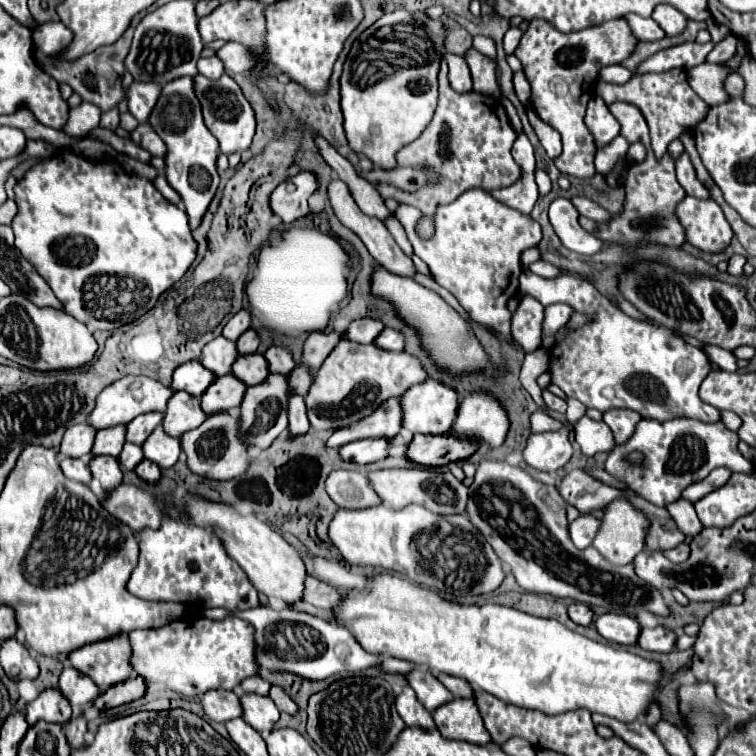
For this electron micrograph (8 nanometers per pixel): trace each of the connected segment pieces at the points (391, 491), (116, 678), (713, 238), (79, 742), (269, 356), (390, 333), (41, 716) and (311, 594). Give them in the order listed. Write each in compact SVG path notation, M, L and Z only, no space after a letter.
M381 469L367 473L371 487L381 497L381 501L393 509L403 509L405 505L417 503L437 515L453 515L463 513L469 489L457 481L449 471L429 471L429 469Z
M119 633L75 649L69 653L69 663L83 675L89 675L101 691L107 691L131 677L133 669L129 669L125 657L129 657L129 641L125 633Z
M685 197L681 201L681 205L677 207L677 217L679 217L679 221L683 223L683 227L687 231L687 241L691 245L695 245L697 249L701 249L701 251L709 251L709 253L723 251L734 235L731 231L731 225L727 225L727 219L725 219L721 207L713 199L701 201L701 199L695 199L695 197Z
M75 715L71 717L71 721L63 727L65 731L65 737L67 737L67 743L71 749L79 749L83 747L83 735L87 731L87 723L85 723L85 717L83 715Z
M273 345L265 351L265 359L269 363L269 371L275 371L275 373L285 373L289 375L293 371L293 367L297 365L291 351L287 347L279 347L279 345Z
M387 327L381 333L381 337L377 337L375 345L381 345L383 349L389 349L389 351L403 351L405 349L405 337L401 331Z
M47 689L27 705L25 719L29 725L35 725L37 721L65 725L71 713L71 705L65 701L65 697L59 695L59 689Z
M315 577L305 579L305 591L303 591L305 603L315 605L319 609L333 609L333 605L337 605L337 597L341 597L341 595L331 585L327 585Z

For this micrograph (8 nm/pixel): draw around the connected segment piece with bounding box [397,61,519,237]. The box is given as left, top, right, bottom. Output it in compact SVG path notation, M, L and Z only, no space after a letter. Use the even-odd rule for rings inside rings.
M443 61L441 71L438 73L439 105L435 111L433 121L429 127L415 139L413 143L405 145L397 153L397 165L409 167L409 165L429 165L441 173L441 185L429 185L421 189L421 193L413 193L411 199L401 199L409 205L415 205L419 211L423 211L421 225L417 227L421 237L433 235L433 213L439 205L453 203L461 193L469 189L501 189L509 187L519 179L519 165L511 157L511 145L517 139L515 129L511 127L505 109L503 121L497 115L497 109L501 109L499 101L493 97L485 97L481 93L455 93L451 89L448 80L448 64Z

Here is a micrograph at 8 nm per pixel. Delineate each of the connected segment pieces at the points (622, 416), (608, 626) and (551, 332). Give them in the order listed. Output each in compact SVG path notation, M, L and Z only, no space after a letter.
M611 409L609 413L603 415L603 421L609 425L609 429L613 431L615 435L615 443L625 443L633 431L635 431L635 425L641 421L641 415L639 413L633 413L629 409Z
M607 613L597 617L595 627L607 641L613 641L619 645L637 645L637 639L641 633L641 625L635 617L617 615L617 613Z
M549 305L545 309L543 319L543 349L551 349L555 345L555 335L559 333L561 327L565 327L565 323L569 321L573 311L569 311L567 305Z

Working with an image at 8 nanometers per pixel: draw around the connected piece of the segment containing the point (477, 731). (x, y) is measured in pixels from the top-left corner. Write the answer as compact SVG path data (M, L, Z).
M453 699L433 711L437 729L445 739L461 739L485 745L491 741L473 699Z

